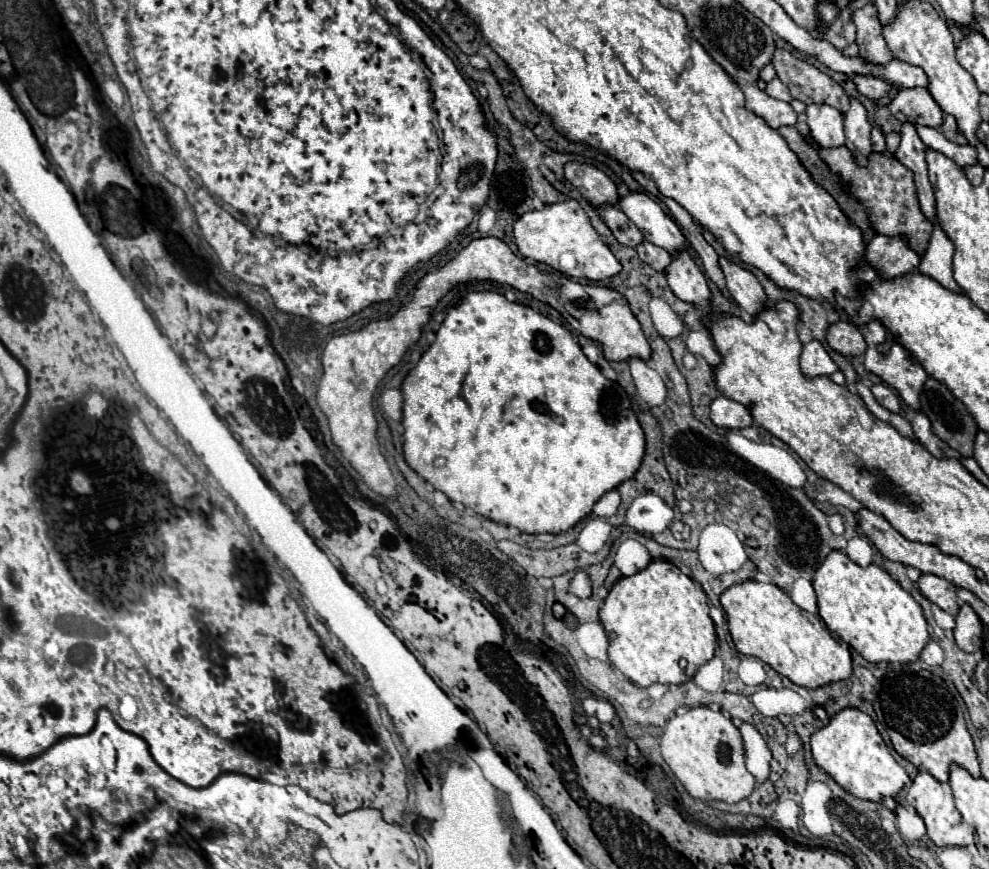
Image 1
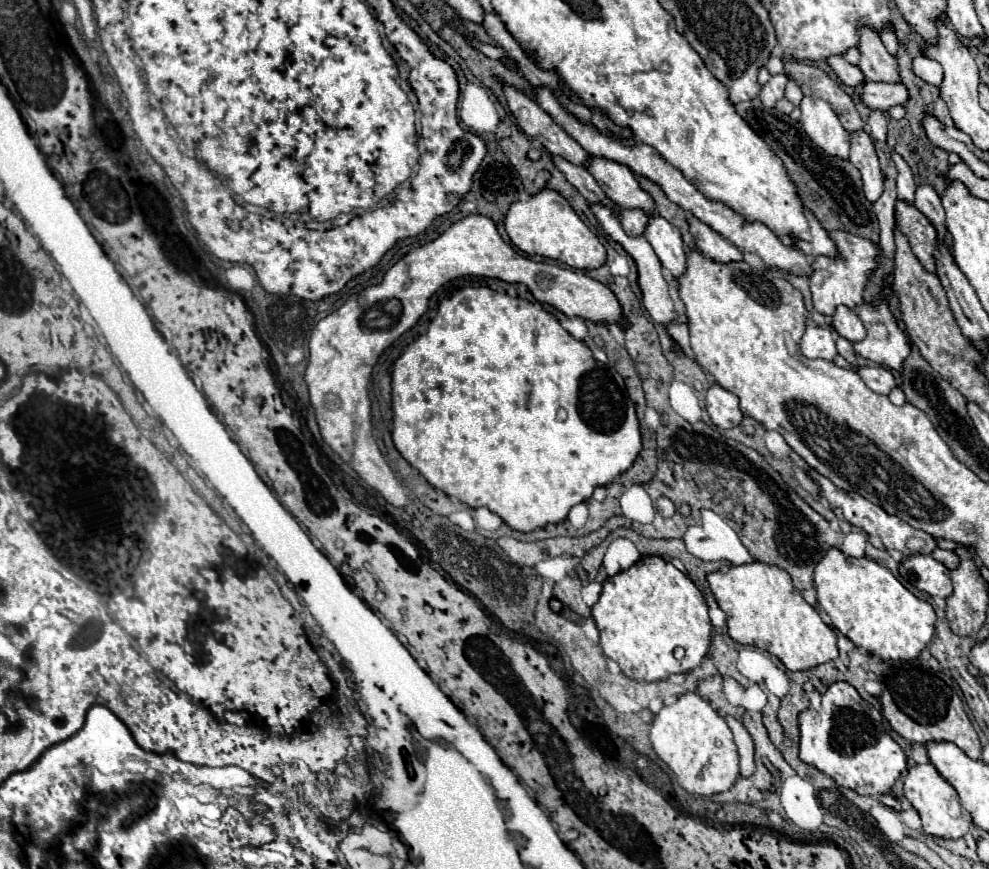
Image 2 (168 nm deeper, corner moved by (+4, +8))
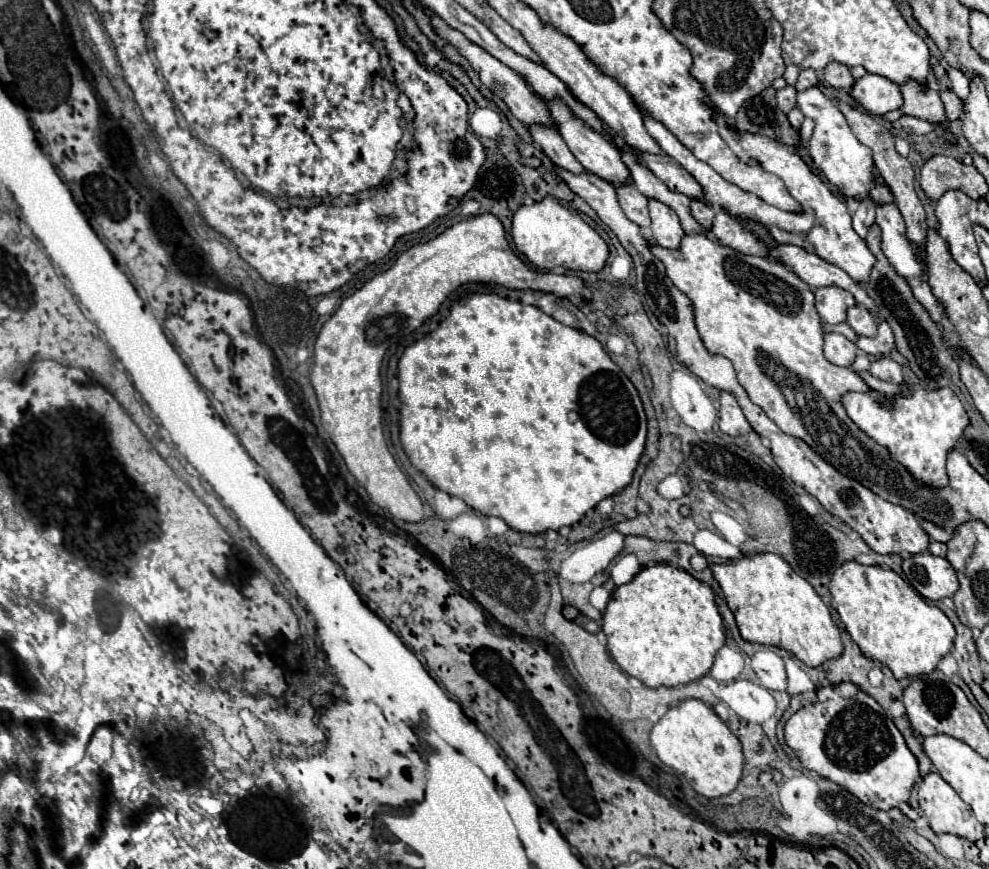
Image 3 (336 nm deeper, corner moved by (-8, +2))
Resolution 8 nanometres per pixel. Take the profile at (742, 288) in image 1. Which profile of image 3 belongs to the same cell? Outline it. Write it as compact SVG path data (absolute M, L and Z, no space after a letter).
M692 200L690 202L690 208L692 208L692 214L694 218L698 220L698 224L704 228L704 230L712 230L712 222L714 222L714 208L710 208L708 204L702 204L698 200Z

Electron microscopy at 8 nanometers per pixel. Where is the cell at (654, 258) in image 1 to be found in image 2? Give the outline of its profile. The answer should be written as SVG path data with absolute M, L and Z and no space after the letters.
M620 208L620 224L626 234L640 236L644 234L648 216L642 212L642 208Z

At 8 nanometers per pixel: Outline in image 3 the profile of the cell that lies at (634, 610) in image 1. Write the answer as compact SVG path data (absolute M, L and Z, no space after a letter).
M670 564L648 566L632 582L618 586L602 622L616 664L650 688L688 684L706 676L716 652L726 642L712 590Z

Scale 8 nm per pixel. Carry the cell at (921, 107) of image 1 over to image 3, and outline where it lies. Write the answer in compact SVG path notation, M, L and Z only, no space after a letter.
M866 74L864 78L856 80L852 86L852 96L870 112L870 114L886 114L890 110L898 110L902 106L902 92L900 86L892 80Z

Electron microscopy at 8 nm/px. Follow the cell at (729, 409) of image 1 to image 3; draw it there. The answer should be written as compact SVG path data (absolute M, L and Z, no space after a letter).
M720 392L720 414L718 416L720 416L720 430L728 436L742 436L752 430L736 398L728 392Z

